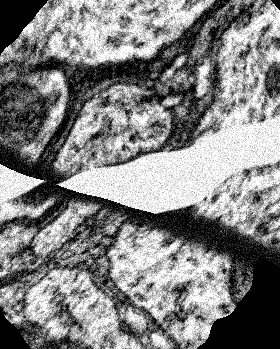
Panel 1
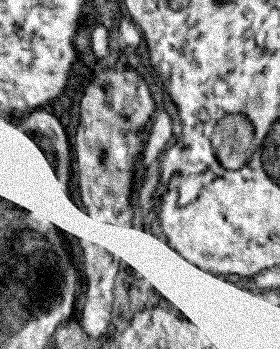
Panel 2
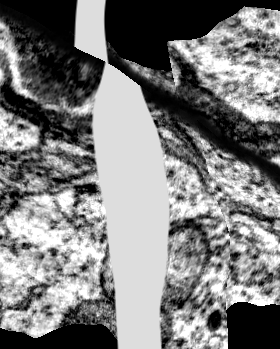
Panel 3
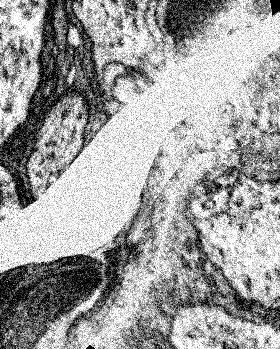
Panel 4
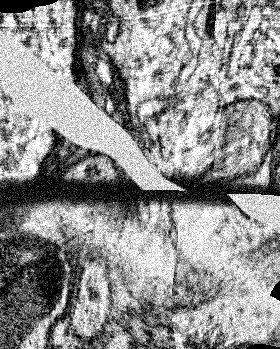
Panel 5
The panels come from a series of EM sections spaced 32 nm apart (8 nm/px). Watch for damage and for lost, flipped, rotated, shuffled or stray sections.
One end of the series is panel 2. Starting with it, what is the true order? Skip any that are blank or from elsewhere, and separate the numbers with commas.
2, 1, 4, 5, 3

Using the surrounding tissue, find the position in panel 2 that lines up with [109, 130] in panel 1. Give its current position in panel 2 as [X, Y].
[105, 152]

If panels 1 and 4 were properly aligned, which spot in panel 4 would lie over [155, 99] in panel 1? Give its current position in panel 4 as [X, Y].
[61, 97]

